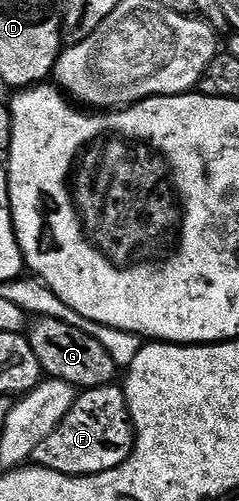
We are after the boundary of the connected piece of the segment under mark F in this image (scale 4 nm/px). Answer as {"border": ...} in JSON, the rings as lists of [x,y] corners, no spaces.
{"border":[[[118,384],[102,385],[96,389],[88,389],[80,392],[75,398],[75,405],[65,419],[44,439],[33,451],[31,461],[41,466],[42,469],[64,473],[70,477],[91,477],[94,473],[104,473],[110,469],[116,469],[121,463],[127,461],[135,447],[136,426],[131,423],[131,412],[127,409],[127,395]]]}

